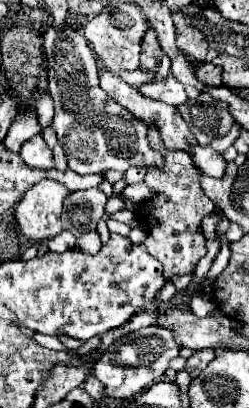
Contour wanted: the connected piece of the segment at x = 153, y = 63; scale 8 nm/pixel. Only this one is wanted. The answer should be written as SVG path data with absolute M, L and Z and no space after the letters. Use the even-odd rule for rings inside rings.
M149 29L143 37L139 59L141 59L141 69L143 71L145 69L153 71L153 73L157 73L155 81L165 81L165 77L169 75L169 57L161 51L157 35L153 33L153 29Z

